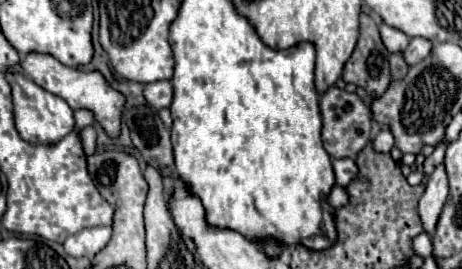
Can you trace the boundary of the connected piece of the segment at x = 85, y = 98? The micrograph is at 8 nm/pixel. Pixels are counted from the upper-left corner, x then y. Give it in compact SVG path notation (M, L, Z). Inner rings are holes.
M38 52L22 54L18 66L40 88L48 90L50 94L56 94L56 96L64 98L72 110L76 110L76 108L88 108L88 110L92 110L96 122L110 136L118 136L118 132L120 132L120 116L122 116L122 106L124 106L124 96L120 92L116 92L114 88L110 88L106 84L106 80L102 78L100 72L82 72L82 70L76 70L76 68L60 64L50 54L38 54Z

